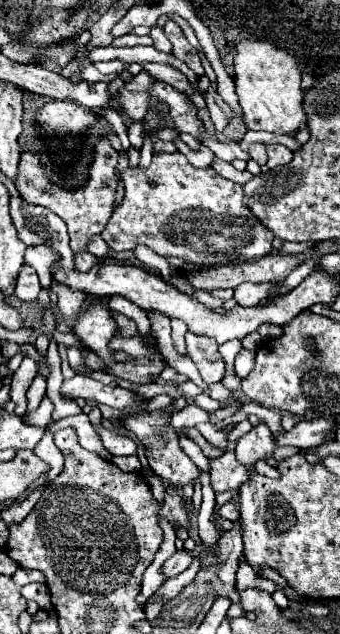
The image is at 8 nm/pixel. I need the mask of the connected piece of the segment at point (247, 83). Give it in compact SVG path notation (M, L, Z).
M243 38L235 44L235 90L243 110L243 122L247 130L265 130L275 134L291 134L305 124L305 112L301 108L301 72L297 60L273 42L259 42L255 38Z

